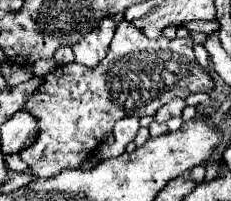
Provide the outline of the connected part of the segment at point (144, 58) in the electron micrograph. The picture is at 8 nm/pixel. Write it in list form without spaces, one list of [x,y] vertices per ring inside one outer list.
[[[123,20],[117,24],[117,30],[115,30],[115,36],[111,40],[105,60],[95,70],[89,70],[75,62],[67,66],[57,66],[53,72],[49,72],[43,78],[43,84],[39,86],[39,90],[33,92],[33,98],[25,100],[23,110],[31,112],[37,118],[39,134],[35,138],[35,144],[21,150],[19,156],[29,164],[31,172],[37,178],[57,176],[65,168],[81,168],[83,160],[87,160],[97,150],[97,146],[113,130],[113,124],[117,120],[127,118],[127,116],[137,116],[137,118],[155,116],[155,112],[163,104],[171,102],[173,98],[185,100],[189,94],[211,92],[213,88],[215,88],[213,76],[205,72],[195,60],[191,38],[169,40],[163,36],[159,40],[149,40],[131,22]]]

